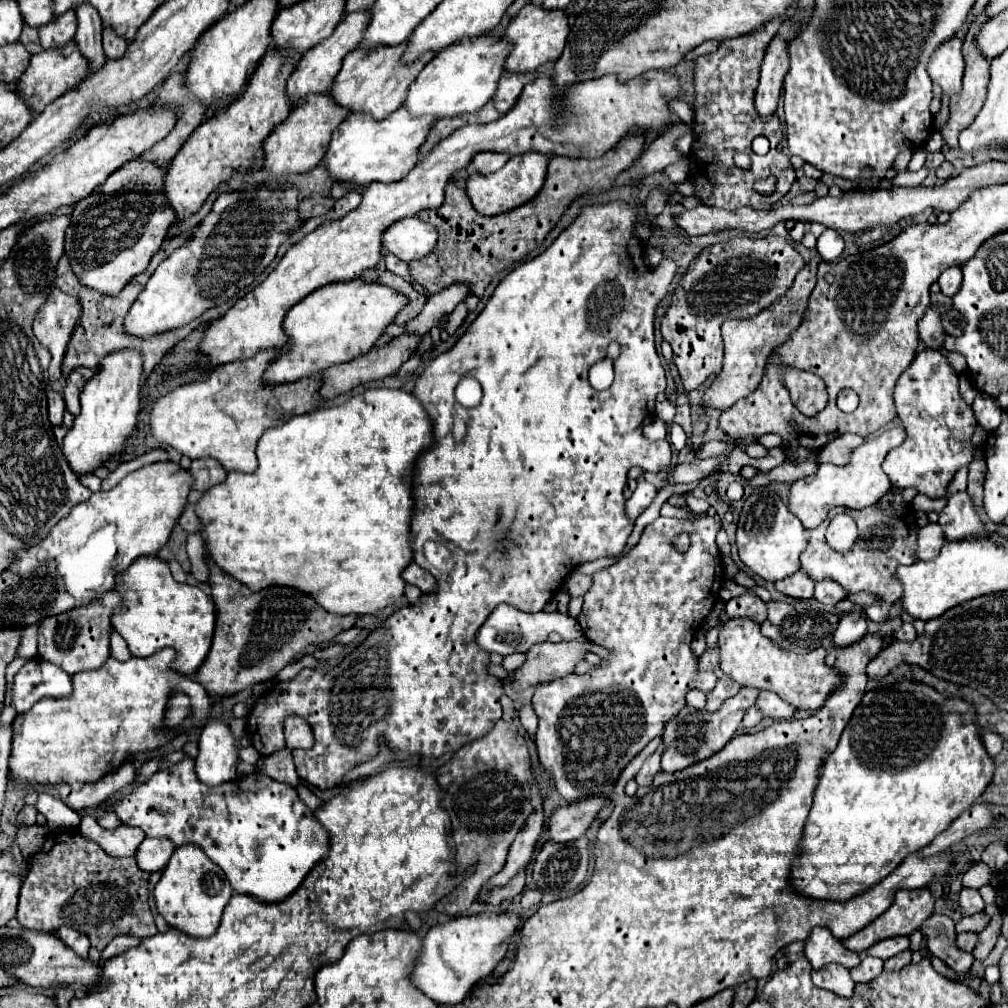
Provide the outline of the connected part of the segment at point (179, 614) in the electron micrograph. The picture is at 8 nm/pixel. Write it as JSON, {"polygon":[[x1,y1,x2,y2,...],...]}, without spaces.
{"polygon":[[139,557,133,561,133,565,117,577,117,589,121,595,125,595,125,607,117,609,113,615,113,627,115,631,127,641,129,651,135,657,149,657,165,647,177,649,177,661,173,667,185,675,195,675,197,669,203,665,211,641,213,641,213,631,215,631,215,603,211,597,207,597,199,587,189,585,189,583,177,583,169,571,169,565,157,557]]}

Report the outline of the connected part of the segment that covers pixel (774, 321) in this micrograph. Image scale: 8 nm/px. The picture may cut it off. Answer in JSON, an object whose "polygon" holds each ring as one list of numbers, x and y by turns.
{"polygon":[[815,257,811,263,805,265,805,269,801,269,801,273,795,277,795,283,789,289,789,295,785,295,777,305,773,305,773,309,761,311,757,317,753,317,749,321,733,319,733,321,723,323,723,341,725,341,723,371,721,371,721,377,717,377,711,383,711,387,705,391,703,405,725,411,735,401,739,401,741,397,747,397,753,389,757,389,757,385,761,383,761,377,765,373,765,363,767,363,769,353,775,347,781,347,791,337,791,333,801,325,809,295,815,287,815,271,817,271,819,261,821,261,821,257]]}

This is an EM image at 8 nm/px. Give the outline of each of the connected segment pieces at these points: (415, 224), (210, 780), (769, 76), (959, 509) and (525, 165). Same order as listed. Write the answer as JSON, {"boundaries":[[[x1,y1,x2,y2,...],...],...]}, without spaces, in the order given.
{"boundaries":[[[419,217,397,221,383,237,385,251,401,261,415,261,427,257,437,245,437,229]],[[209,721,199,739,199,755,195,759,197,779,209,787,233,781,237,777,237,749,227,725]],[[775,37,765,53,761,65,761,81,755,93,755,107,761,117,771,117,777,109,779,93,783,87,783,77,787,73,787,45,783,39]],[[955,493,939,513,939,525,943,527,947,541,963,541,985,537,987,529,981,515,975,511,973,499,967,493]],[[527,151,515,155,497,173,489,173,485,177,481,177,479,173,471,175,467,181,467,195,479,213,487,213,487,215,505,213,507,209,515,209,539,193,547,177,547,163,549,157,539,151]]]}

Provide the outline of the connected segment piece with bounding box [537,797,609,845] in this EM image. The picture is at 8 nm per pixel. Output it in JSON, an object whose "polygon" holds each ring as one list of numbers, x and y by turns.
{"polygon":[[593,797,593,799,577,801,577,805,559,807,551,815,551,819,547,823,547,831,537,841,537,845,543,845,547,839,553,839,557,843,569,843,573,839,579,839,581,835,585,835,585,831,593,823,593,819,605,809,607,803,609,803,607,797,603,797,603,799]]}

